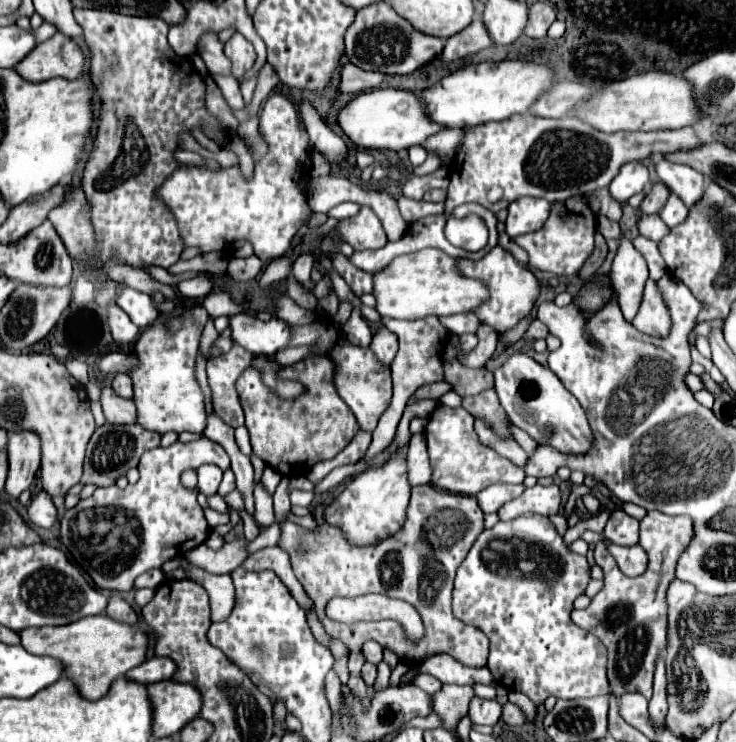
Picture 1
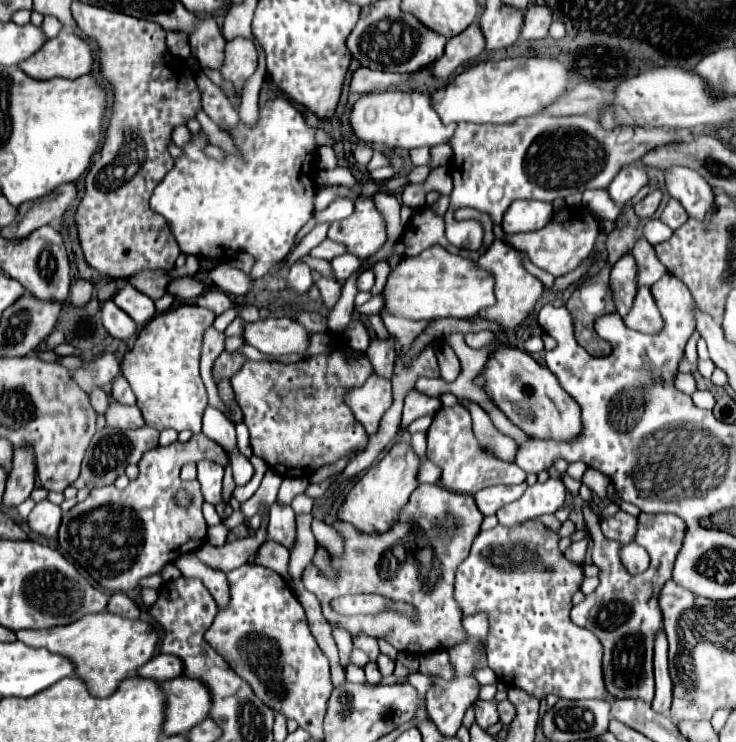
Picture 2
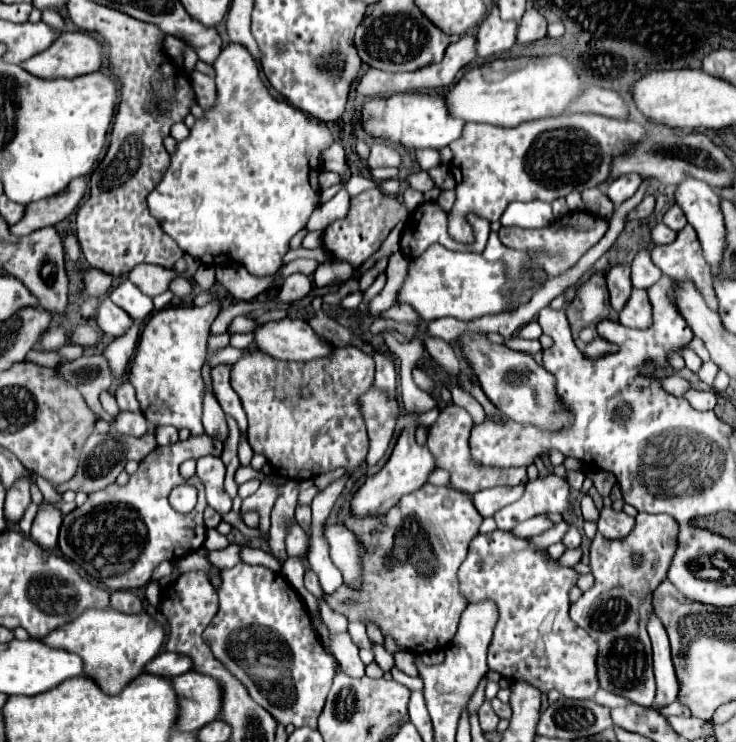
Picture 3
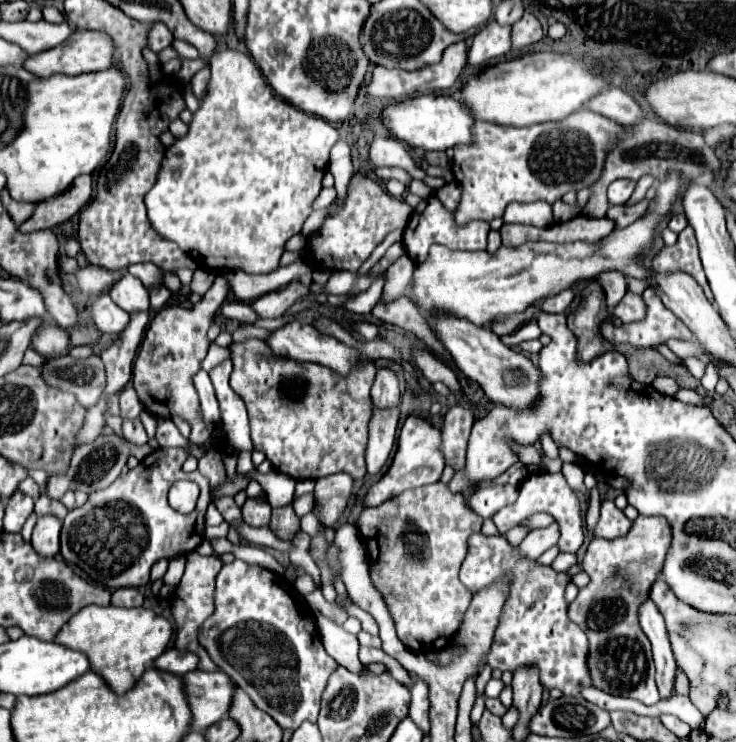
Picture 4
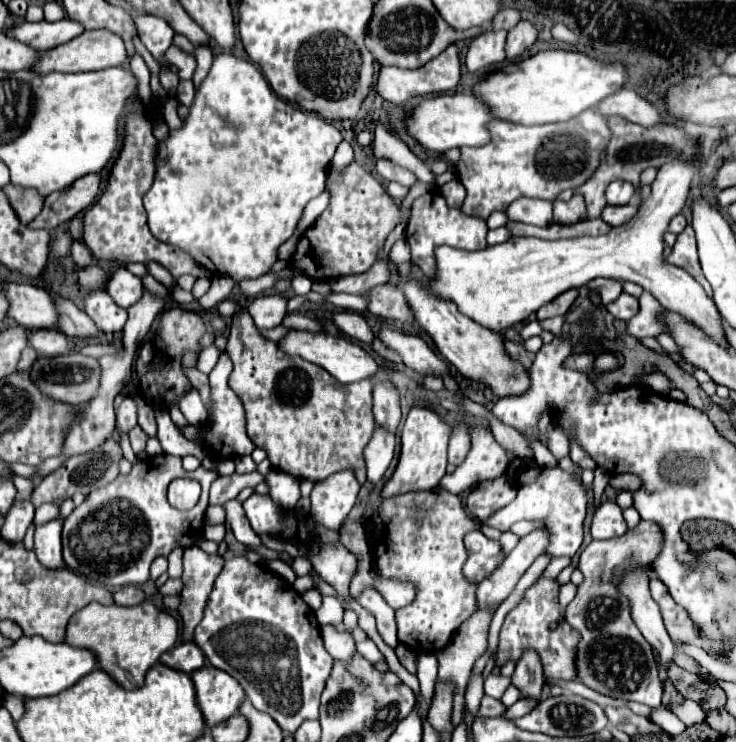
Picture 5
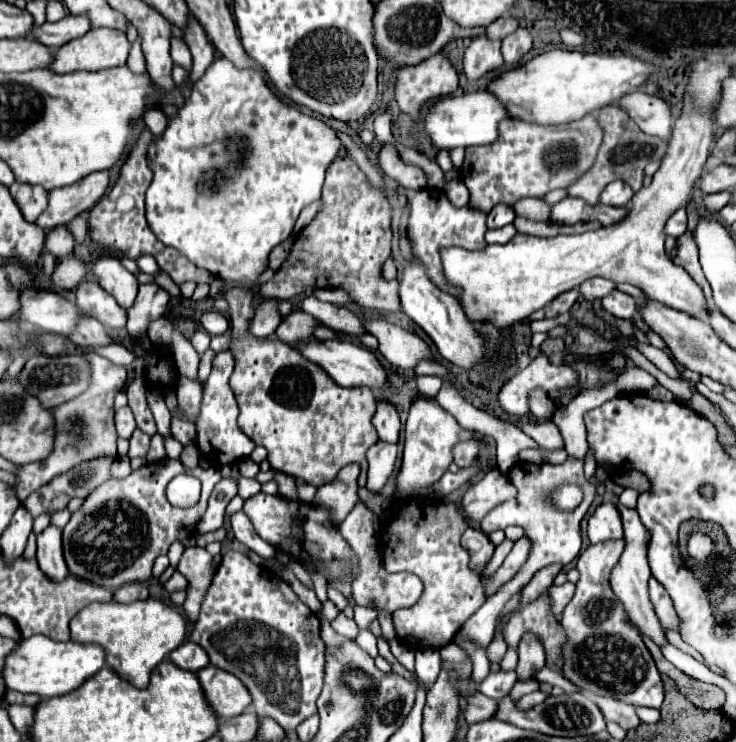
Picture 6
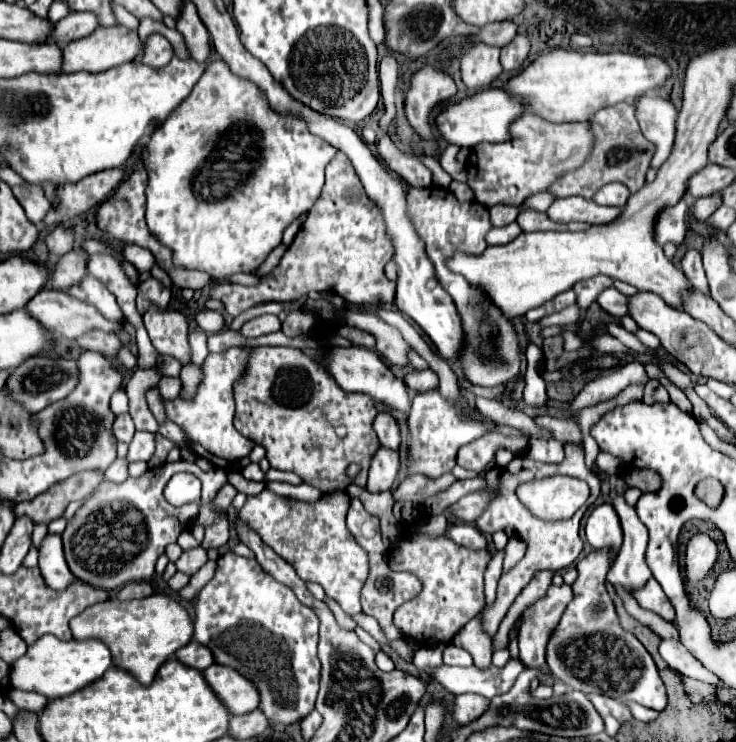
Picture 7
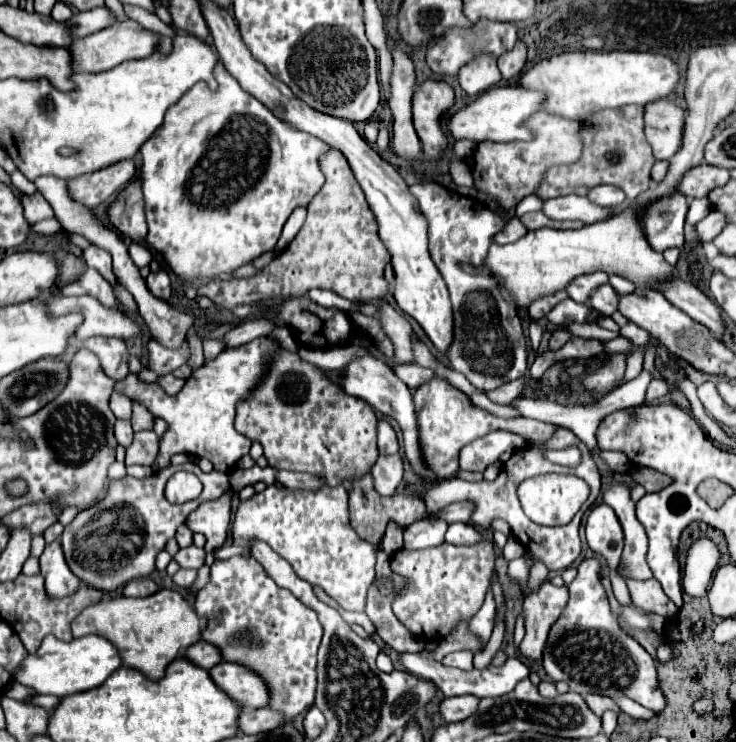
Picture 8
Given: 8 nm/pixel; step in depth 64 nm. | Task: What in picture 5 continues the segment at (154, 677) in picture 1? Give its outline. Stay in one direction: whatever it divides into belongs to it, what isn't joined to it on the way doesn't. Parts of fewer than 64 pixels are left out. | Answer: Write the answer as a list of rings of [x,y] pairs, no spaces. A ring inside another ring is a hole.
[[[184,642],[174,646],[170,654],[164,654],[160,662],[166,662],[166,666],[174,666],[186,674],[192,674],[194,670],[204,666],[204,654],[194,642]]]

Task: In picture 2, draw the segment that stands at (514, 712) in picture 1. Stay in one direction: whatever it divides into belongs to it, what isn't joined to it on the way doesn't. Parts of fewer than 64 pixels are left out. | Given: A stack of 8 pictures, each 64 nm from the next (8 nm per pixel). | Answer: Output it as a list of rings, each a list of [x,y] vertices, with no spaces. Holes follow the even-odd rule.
[[[504,700],[504,702],[496,702],[496,706],[498,706],[500,722],[502,722],[504,726],[508,726],[508,724],[512,722],[512,718],[514,718],[514,706],[512,706],[508,700]]]

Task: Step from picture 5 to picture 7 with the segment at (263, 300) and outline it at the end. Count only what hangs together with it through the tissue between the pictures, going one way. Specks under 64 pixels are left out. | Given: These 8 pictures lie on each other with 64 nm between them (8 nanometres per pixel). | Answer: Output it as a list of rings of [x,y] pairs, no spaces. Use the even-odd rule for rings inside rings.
[[[264,314],[264,316],[258,316],[250,322],[246,322],[238,332],[244,338],[258,338],[258,336],[264,336],[270,332],[278,332],[280,328],[282,328],[282,324],[278,318],[274,318],[274,314]]]

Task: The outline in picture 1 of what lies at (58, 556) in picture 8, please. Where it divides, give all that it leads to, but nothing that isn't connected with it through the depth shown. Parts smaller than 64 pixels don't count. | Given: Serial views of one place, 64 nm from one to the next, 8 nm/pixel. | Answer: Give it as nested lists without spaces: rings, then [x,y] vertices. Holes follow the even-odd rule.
[[[42,490],[42,492],[38,492],[34,496],[34,500],[32,500],[30,508],[28,508],[28,516],[30,516],[30,522],[34,526],[52,530],[52,526],[58,520],[58,508],[52,504],[52,498]]]

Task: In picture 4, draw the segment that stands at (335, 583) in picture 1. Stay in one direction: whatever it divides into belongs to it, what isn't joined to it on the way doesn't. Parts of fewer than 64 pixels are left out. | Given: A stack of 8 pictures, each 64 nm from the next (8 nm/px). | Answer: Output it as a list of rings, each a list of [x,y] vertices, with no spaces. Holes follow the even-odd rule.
[[[442,482],[406,490],[404,494],[386,500],[382,506],[368,508],[360,514],[356,528],[360,530],[370,558],[370,578],[374,586],[384,594],[384,600],[390,608],[390,614],[396,624],[396,632],[400,642],[416,652],[444,650],[454,638],[456,630],[462,624],[462,618],[472,602],[472,592],[460,582],[458,572],[466,558],[466,540],[470,534],[480,532],[482,518],[474,514],[462,494],[450,492],[450,488]],[[422,538],[422,542],[418,540]],[[308,574],[296,578],[296,580],[294,580],[294,586],[296,586],[296,590],[298,590],[302,596],[308,594],[308,592],[312,592],[312,590],[316,590],[316,584],[314,584],[314,580],[312,580]],[[390,594],[398,594],[398,598],[390,598]]]

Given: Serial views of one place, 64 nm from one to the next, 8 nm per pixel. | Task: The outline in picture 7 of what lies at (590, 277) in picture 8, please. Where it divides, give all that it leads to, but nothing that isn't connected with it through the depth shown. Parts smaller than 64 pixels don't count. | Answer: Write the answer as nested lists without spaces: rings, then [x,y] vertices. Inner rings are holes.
[[[594,276],[594,278],[576,282],[572,288],[576,294],[576,304],[586,310],[596,300],[596,296],[608,286],[612,286],[612,278],[608,278],[608,276]]]

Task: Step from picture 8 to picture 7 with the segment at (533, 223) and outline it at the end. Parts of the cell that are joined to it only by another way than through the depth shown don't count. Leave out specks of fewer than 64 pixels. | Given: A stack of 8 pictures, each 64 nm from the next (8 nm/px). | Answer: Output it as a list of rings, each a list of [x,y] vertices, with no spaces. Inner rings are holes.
[[[522,210],[518,214],[518,224],[524,232],[538,232],[538,230],[586,230],[588,224],[582,222],[570,222],[570,224],[560,224],[550,220],[544,212],[534,212],[534,210]]]

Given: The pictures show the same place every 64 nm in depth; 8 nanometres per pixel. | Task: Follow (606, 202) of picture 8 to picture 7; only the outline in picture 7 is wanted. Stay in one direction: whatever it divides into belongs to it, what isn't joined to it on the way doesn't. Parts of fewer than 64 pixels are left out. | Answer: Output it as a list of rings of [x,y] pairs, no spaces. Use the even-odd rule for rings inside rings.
[[[612,182],[612,184],[602,186],[594,194],[594,202],[600,204],[600,206],[616,206],[616,208],[622,208],[626,204],[628,196],[630,196],[630,192],[626,190],[626,186],[618,184],[618,182]]]

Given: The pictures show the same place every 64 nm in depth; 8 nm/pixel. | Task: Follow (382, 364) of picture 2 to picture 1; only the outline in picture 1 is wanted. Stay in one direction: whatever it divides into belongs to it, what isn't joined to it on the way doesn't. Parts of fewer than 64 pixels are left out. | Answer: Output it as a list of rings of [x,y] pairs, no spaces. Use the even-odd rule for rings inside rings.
[[[382,328],[374,334],[372,338],[372,344],[370,344],[370,350],[376,354],[378,362],[382,362],[384,366],[390,366],[390,362],[394,360],[396,352],[398,352],[398,340],[396,340],[396,334],[392,334],[390,330]]]

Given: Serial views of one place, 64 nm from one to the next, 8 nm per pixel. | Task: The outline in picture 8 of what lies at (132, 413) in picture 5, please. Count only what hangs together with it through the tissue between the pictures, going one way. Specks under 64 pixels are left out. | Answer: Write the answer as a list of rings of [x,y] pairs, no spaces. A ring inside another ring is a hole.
[[[116,420],[114,436],[116,436],[116,440],[118,440],[118,444],[120,444],[120,446],[128,448],[128,446],[130,446],[130,442],[132,442],[132,436],[134,436],[130,422],[122,422],[122,420]]]

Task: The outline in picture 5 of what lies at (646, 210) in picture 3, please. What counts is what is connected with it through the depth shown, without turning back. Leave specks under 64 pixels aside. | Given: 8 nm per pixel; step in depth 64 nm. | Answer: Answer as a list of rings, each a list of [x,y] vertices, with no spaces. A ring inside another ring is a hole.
[[[636,202],[624,206],[604,206],[600,218],[610,226],[620,226],[622,222],[628,222],[634,216],[634,210],[636,210]]]

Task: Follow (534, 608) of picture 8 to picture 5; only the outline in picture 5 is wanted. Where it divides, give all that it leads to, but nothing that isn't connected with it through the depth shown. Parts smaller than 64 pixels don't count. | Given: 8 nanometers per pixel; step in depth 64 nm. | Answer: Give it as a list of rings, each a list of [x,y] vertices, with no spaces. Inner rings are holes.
[[[568,582],[568,584],[564,584],[564,586],[560,586],[560,608],[564,610],[570,602],[572,602],[572,598],[576,596],[576,586],[572,584],[572,582]],[[524,650],[512,674],[512,684],[522,692],[522,696],[540,698],[544,678],[542,678],[542,662],[536,650]]]

